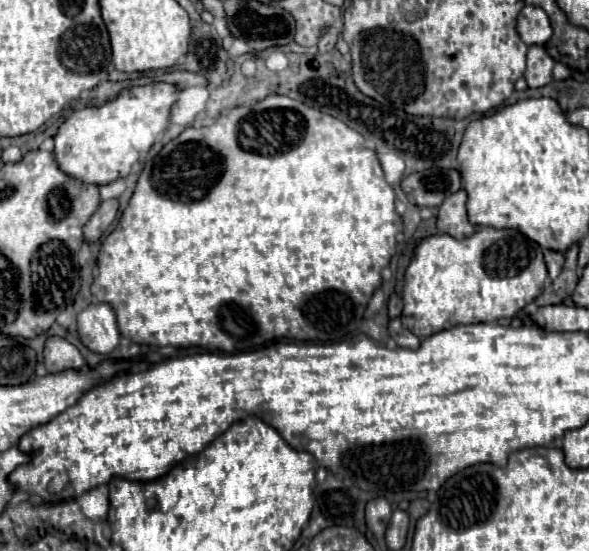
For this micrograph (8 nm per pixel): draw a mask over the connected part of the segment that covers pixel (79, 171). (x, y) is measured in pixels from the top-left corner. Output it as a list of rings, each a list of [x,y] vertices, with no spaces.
[[[149,83],[141,87],[127,87],[115,99],[99,107],[73,111],[57,131],[55,157],[59,167],[83,183],[95,185],[107,185],[119,177],[127,177],[139,155],[149,151],[157,135],[167,129],[171,121],[171,107],[177,97],[177,85]]]

